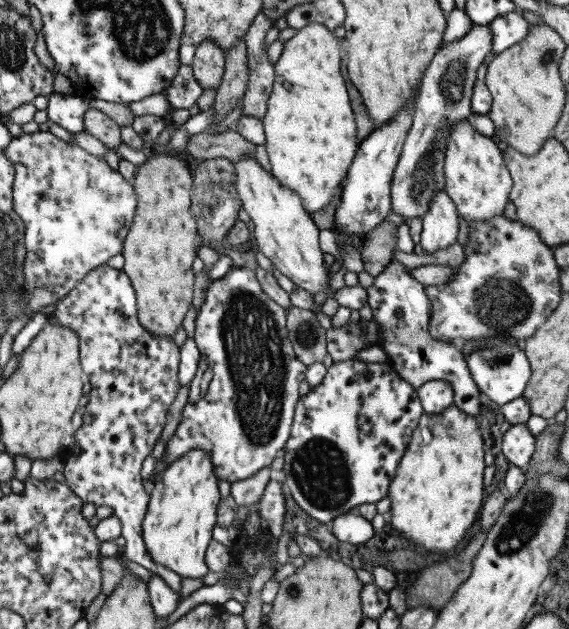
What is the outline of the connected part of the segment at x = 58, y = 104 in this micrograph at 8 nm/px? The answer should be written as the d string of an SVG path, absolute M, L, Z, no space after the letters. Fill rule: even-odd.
M54 92L48 98L46 112L49 120L72 134L84 131L83 116L89 109L88 97L85 94L72 95Z

